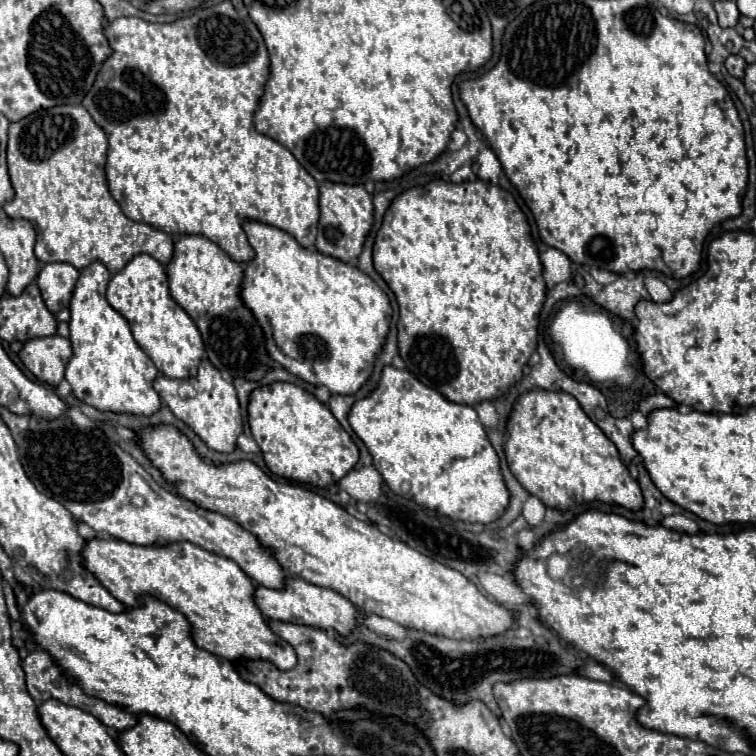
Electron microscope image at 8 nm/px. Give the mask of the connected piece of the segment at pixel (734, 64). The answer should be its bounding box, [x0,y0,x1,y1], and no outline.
[726,55,746,79]

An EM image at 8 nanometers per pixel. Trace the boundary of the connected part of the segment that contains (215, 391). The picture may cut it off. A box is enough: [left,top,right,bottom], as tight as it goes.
[154,359,244,453]

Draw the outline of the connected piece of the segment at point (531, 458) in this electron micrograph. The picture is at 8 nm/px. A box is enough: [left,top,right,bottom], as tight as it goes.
[506,389,644,511]

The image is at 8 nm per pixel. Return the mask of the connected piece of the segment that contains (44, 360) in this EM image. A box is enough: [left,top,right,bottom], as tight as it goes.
[20,337,72,387]

